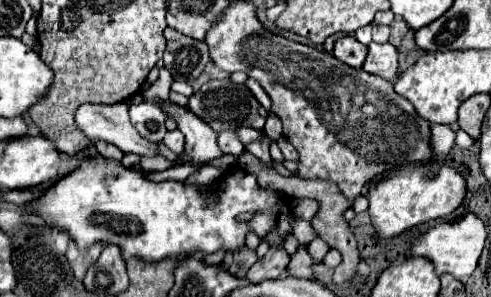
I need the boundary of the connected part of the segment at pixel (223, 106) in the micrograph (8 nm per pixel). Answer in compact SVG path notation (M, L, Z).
M209 80L207 84L203 84L189 98L189 110L195 112L195 116L199 116L203 122L207 122L215 132L235 130L241 126L263 130L263 124L267 120L267 110L257 102L251 90L245 84L233 84L231 80Z

